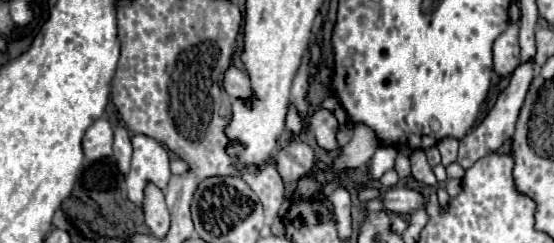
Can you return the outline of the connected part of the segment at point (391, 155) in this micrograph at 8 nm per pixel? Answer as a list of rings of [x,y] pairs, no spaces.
[[[381,145],[381,147],[375,151],[373,159],[371,159],[371,171],[369,171],[369,175],[371,175],[373,179],[379,179],[385,171],[393,169],[393,161],[395,161],[395,157],[397,157],[395,147]]]

